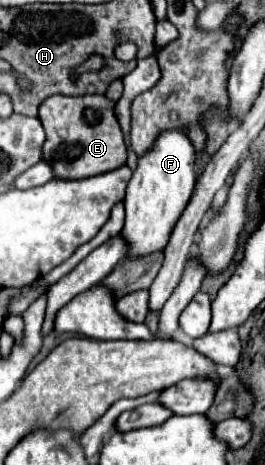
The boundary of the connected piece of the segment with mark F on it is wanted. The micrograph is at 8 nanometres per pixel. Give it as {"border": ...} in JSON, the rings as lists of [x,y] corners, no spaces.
{"border":[[[166,130],[158,136],[152,150],[138,158],[138,168],[126,190],[126,224],[120,232],[122,240],[128,244],[128,256],[142,258],[154,252],[162,252],[170,240],[170,234],[182,216],[190,194],[194,190],[194,146],[186,132]]]}

